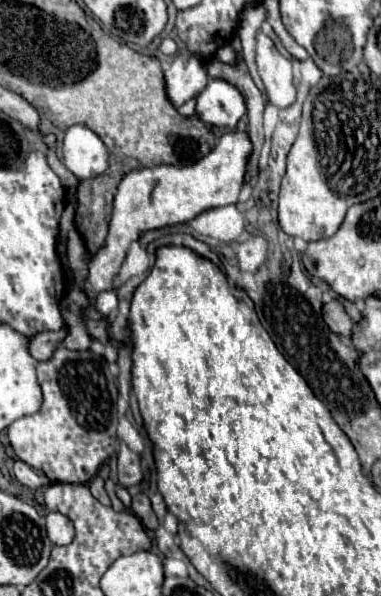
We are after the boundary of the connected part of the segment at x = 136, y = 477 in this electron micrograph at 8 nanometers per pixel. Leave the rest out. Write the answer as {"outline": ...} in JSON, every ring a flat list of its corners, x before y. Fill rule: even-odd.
{"outline":[[120,443,120,453,118,453,118,483,122,487,132,487,140,483,142,473,140,473,140,455,130,451,126,443]]}

